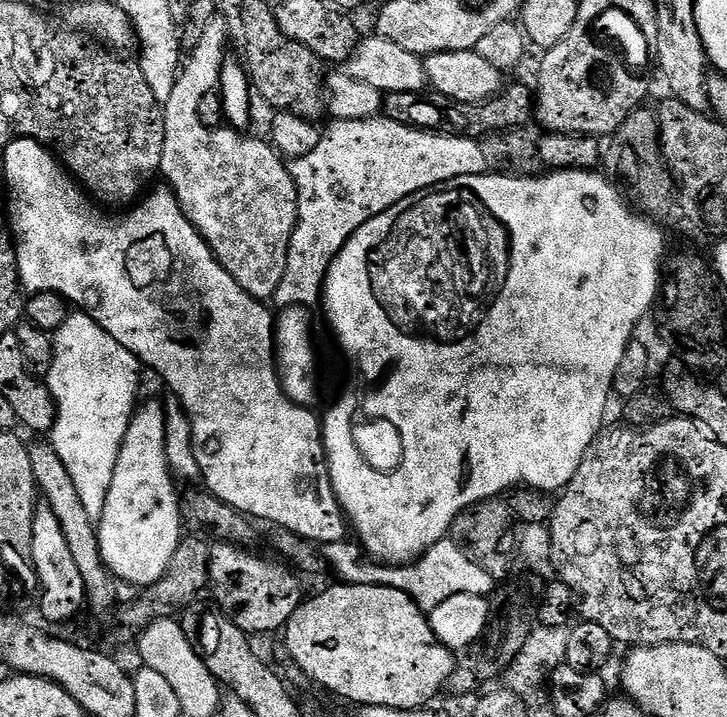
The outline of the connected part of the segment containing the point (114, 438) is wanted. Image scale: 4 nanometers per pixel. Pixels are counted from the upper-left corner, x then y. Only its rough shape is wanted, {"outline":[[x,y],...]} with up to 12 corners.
{"outline":[[94,318],[54,333],[58,458],[114,472],[142,365]]}

